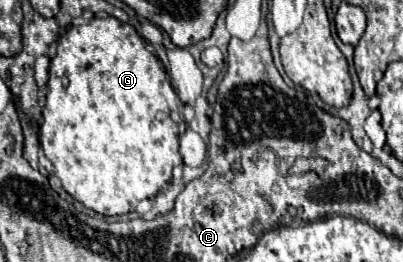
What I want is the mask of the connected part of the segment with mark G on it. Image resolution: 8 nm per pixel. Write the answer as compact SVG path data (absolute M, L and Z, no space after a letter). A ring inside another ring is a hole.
M104 16L104 18L94 18L94 20L90 20L90 22L88 22L88 24L74 24L74 26L70 26L70 28L68 28L68 30L66 30L66 34L64 34L64 36L62 36L62 38L60 38L60 42L58 42L58 52L56 52L56 58L54 58L54 60L52 60L52 64L50 64L50 80L48 80L48 88L50 88L50 92L48 92L48 96L46 96L46 104L44 104L44 110L42 110L42 126L40 126L40 146L42 146L42 150L44 150L44 154L46 154L46 158L48 158L48 160L50 160L50 162L52 162L52 166L54 166L54 174L56 174L56 176L58 176L58 178L60 178L60 182L62 182L62 188L64 188L64 190L66 190L66 192L68 192L68 194L70 194L70 196L72 196L72 198L76 198L76 200L78 200L78 202L82 202L82 204L84 204L84 206L86 206L86 208L90 208L90 210L94 210L94 212L98 212L98 214L102 214L102 216L122 216L122 214L128 214L128 212L132 212L132 210L134 210L134 208L136 208L136 204L138 204L138 202L140 202L140 200L146 200L146 198L154 198L154 196L156 196L156 194L158 194L158 192L160 192L160 190L162 190L162 186L164 186L164 184L168 184L168 182L170 182L170 180L172 180L172 168L174 168L174 166L178 166L178 164L182 164L182 156L180 156L180 152L179 152L179 140L178 140L178 124L174 124L174 122L175 122L175 123L181 123L181 122L182 122L182 121L185 121L185 118L184 118L184 116L183 116L183 108L184 108L184 105L183 105L183 104L182 104L182 102L180 102L180 98L178 98L178 96L176 96L176 92L174 92L174 88L172 88L172 84L170 84L170 78L168 78L168 74L166 74L166 70L164 70L164 66L162 66L162 64L160 64L160 60L158 60L158 58L156 58L156 56L154 56L154 54L152 54L152 50L150 50L150 48L148 48L148 44L146 44L146 42L144 42L144 40L142 40L142 38L140 38L140 36L138 36L138 32L136 32L136 30L134 30L134 27L132 27L132 26L130 26L130 24L124 24L124 22L120 22L120 20L118 20L118 18L114 18L114 16ZM63 77L66 77L66 78L67 78L67 79L68 79L68 85L67 85L67 86L64 86L64 85L63 85L63 83L62 83L62 78L63 78ZM156 112L169 112L169 113L168 113L168 114L169 114L169 117L170 117L170 118L171 118L171 120L172 120L172 121L174 121L174 122L168 122L168 120L156 120Z

